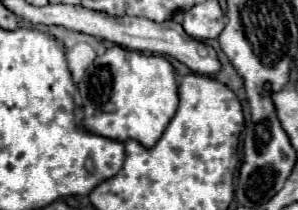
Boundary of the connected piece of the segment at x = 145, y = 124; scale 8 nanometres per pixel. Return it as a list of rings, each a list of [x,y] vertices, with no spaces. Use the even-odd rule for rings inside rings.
[[[121,46],[109,48],[97,56],[77,84],[83,108],[83,128],[87,132],[125,142],[137,140],[145,148],[153,148],[163,136],[177,112],[177,82],[169,60],[163,56],[143,54]]]

